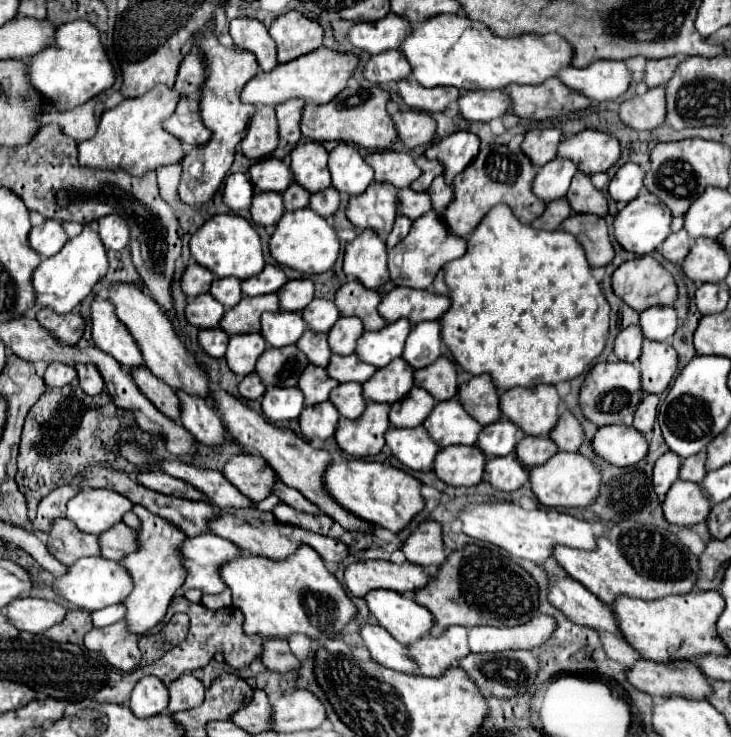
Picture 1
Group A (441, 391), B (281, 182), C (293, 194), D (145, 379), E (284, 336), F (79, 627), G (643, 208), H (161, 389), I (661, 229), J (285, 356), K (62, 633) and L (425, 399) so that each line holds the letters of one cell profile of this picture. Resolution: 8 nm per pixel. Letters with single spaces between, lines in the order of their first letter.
A
B
C
D H
E
F K
G I
J
L

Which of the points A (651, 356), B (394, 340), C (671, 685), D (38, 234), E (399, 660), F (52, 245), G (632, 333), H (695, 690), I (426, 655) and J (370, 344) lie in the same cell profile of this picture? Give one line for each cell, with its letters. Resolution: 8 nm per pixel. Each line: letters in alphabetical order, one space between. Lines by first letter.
A
B J
C H
D F
E
G
I

